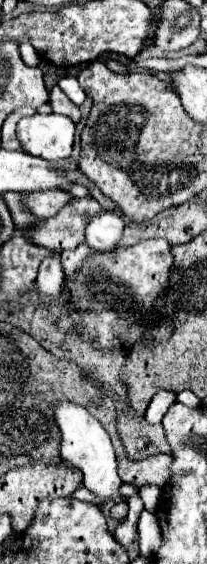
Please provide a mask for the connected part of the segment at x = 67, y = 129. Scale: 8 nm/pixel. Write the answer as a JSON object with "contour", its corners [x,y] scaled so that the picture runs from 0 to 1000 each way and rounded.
{"contour":[[[164,202],[87,216],[77,241],[106,255],[106,266],[155,277],[193,277],[213,284],[319,284],[348,273],[357,216],[329,206],[290,202]]]}

